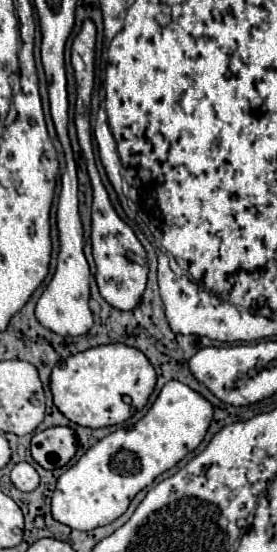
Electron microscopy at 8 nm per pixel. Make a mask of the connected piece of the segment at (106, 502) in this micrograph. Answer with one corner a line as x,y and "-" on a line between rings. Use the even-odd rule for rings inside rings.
168,381
150,411
132,429
112,431
58,477
52,493
52,517
78,531
112,523
128,509
138,491
202,443
210,421
212,405
202,395
180,381

